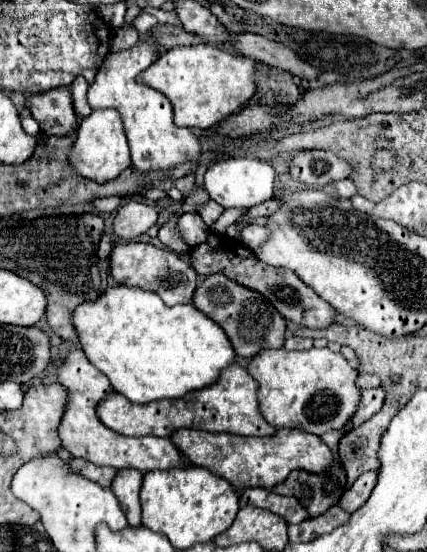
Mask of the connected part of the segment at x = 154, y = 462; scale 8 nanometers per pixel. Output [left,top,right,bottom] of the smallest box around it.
[57,349,183,473]

